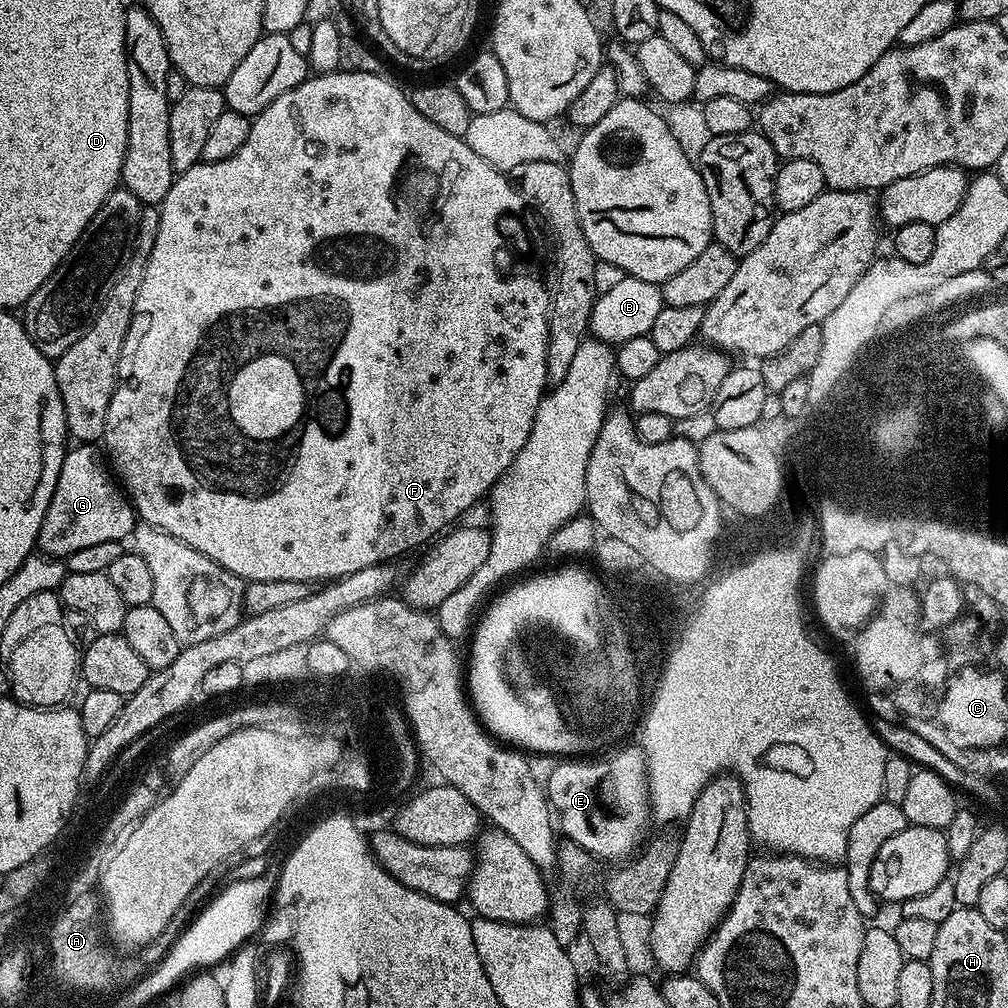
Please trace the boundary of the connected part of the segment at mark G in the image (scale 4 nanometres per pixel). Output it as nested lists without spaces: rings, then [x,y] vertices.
[[[81,443],[72,447],[64,453],[62,470],[36,539],[39,551],[48,557],[67,558],[74,550],[97,542],[127,541],[138,523],[136,509],[110,471],[101,449]]]

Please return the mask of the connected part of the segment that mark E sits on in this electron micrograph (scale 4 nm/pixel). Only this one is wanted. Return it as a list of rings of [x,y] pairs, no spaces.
[[[639,747],[624,748],[621,752],[613,754],[609,760],[607,758],[596,758],[591,762],[560,762],[556,769],[548,776],[548,784],[546,780],[546,799],[550,805],[551,811],[554,813],[555,823],[558,825],[559,831],[563,833],[569,840],[573,840],[580,848],[584,848],[589,855],[601,860],[620,860],[623,856],[631,857],[633,853],[641,847],[640,839],[644,836],[644,830],[650,825],[650,805],[648,802],[648,769],[644,767],[644,754]]]

